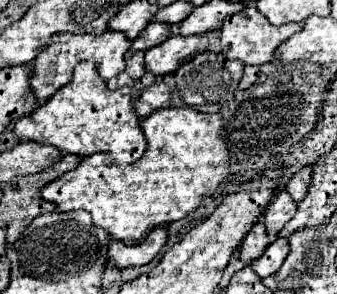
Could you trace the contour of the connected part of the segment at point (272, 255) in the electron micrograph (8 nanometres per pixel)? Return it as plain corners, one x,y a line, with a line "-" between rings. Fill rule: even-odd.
279,237
279,239
275,239
275,241
267,247
267,251
265,251
259,259
255,259
253,263
249,263
249,267
251,267
259,277
267,277
267,275
275,273
275,271
281,267
281,263
285,261
287,253
289,253
289,241

